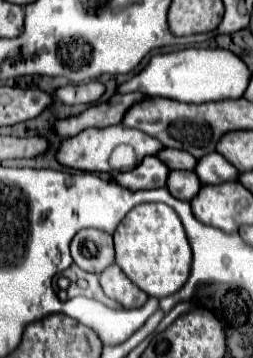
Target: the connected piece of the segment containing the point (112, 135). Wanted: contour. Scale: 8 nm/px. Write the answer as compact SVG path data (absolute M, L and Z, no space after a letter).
M115 125L115 127L103 127L103 129L85 129L83 133L71 137L71 139L63 139L57 153L55 153L55 159L65 165L65 167L71 167L71 169L79 169L79 171L97 171L97 173L103 173L103 171L111 171L111 165L109 165L109 155L113 153L113 149L117 145L131 145L135 149L135 157L137 161L141 161L143 157L147 155L155 155L157 151L163 149L163 145L159 141L155 141L153 137L147 137L143 131L137 131L137 129L127 129L123 125Z

